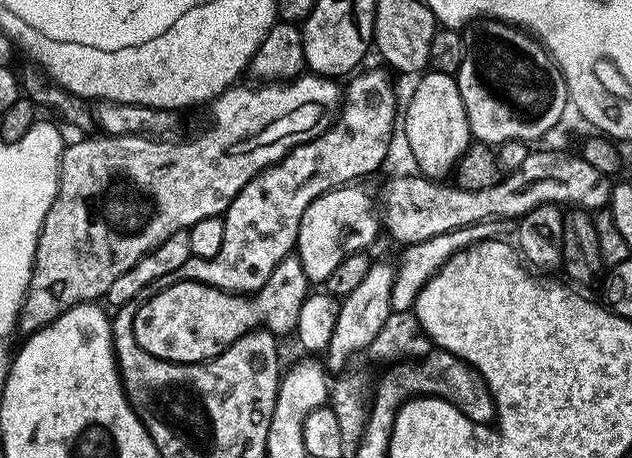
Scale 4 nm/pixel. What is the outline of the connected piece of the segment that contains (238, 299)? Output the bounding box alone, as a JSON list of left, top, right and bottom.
[131,279,309,363]

